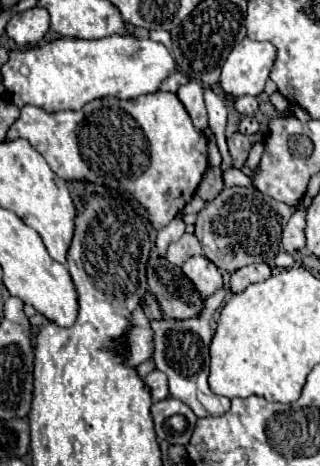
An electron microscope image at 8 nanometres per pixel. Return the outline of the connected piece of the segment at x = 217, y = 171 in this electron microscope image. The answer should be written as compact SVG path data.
M210 165L208 171L204 173L204 179L200 181L200 187L196 189L196 195L202 197L204 201L212 201L220 191L224 189L224 177L222 169Z

